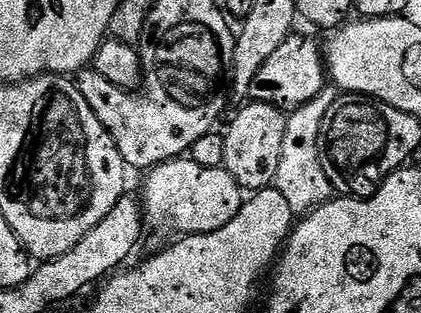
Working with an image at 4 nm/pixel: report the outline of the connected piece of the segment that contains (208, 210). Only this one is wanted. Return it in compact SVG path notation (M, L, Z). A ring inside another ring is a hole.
M178 159L156 165L144 177L144 220L153 225L170 225L181 235L219 231L219 227L227 227L243 207L243 191L224 167L201 167L192 159Z

